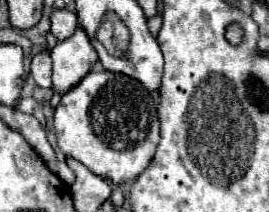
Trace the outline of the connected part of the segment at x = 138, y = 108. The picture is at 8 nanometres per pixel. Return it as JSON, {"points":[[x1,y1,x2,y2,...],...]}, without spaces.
{"points":[[104,70,86,74,76,86,72,86,66,94,62,94,60,104,56,106,54,112,54,132,62,154,76,158,96,176,120,184,136,178,148,168,160,140,160,122,154,106,154,96,138,80]]}

